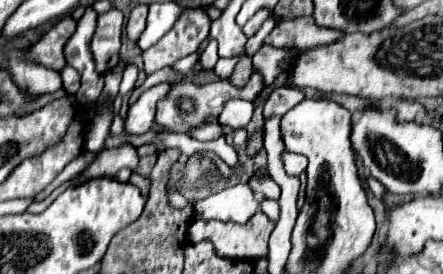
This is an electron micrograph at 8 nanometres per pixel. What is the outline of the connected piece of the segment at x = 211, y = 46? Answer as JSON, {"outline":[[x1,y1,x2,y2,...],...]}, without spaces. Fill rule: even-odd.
{"outline":[[210,40,205,51,200,55,198,63,204,70,212,70,214,69,218,59,218,43,216,40]]}

